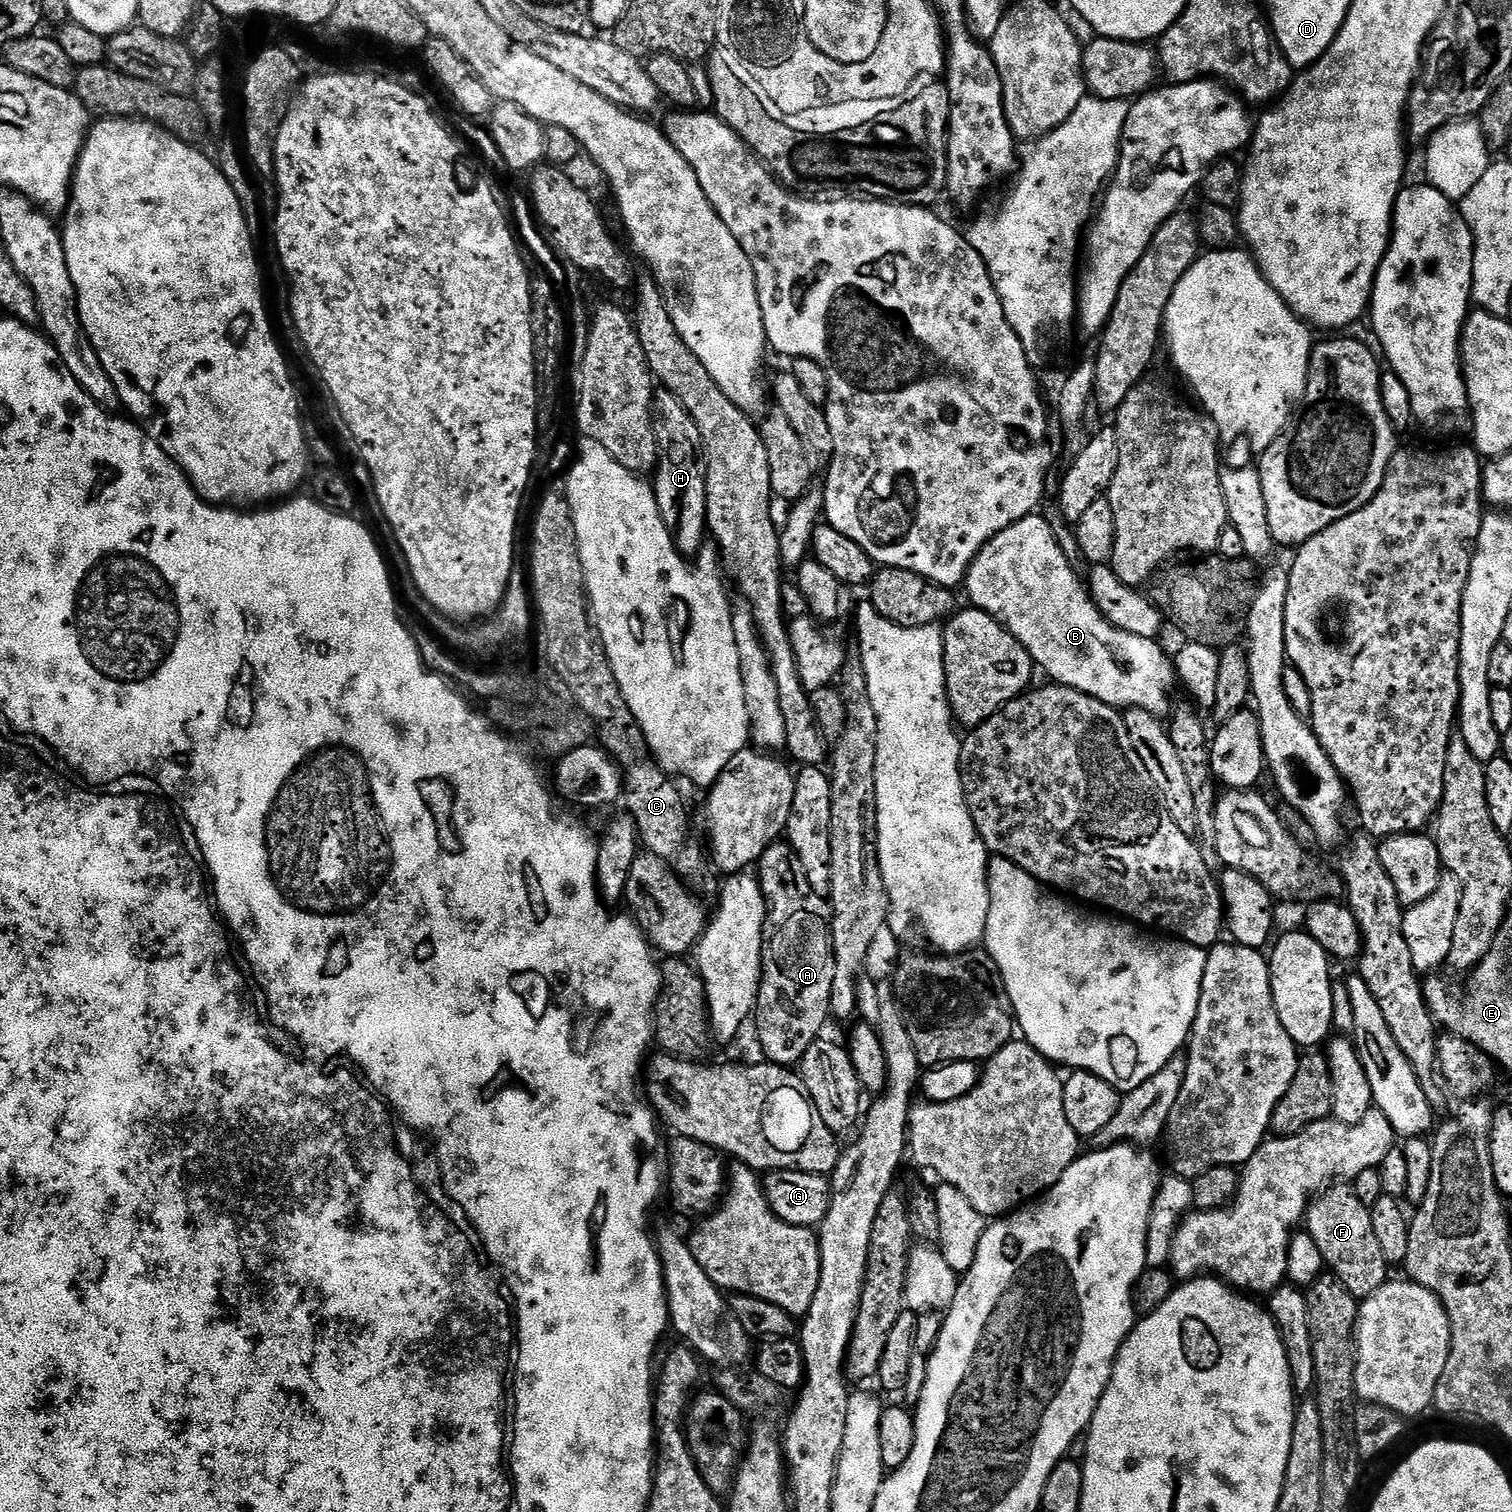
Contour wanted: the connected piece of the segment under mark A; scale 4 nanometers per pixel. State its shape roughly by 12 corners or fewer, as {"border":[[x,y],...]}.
{"border":[[787,842],[768,900],[756,1036],[799,1065],[830,1020],[831,903]]}

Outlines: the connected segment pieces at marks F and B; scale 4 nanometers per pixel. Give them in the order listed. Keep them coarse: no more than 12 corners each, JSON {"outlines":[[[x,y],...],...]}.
{"outlines":[[[1344,1182],[1309,1203],[1327,1271],[1363,1298],[1390,1279],[1372,1209]],[[1033,514],[968,566],[971,607],[1051,683],[1174,708],[1173,657],[1101,614]]]}

